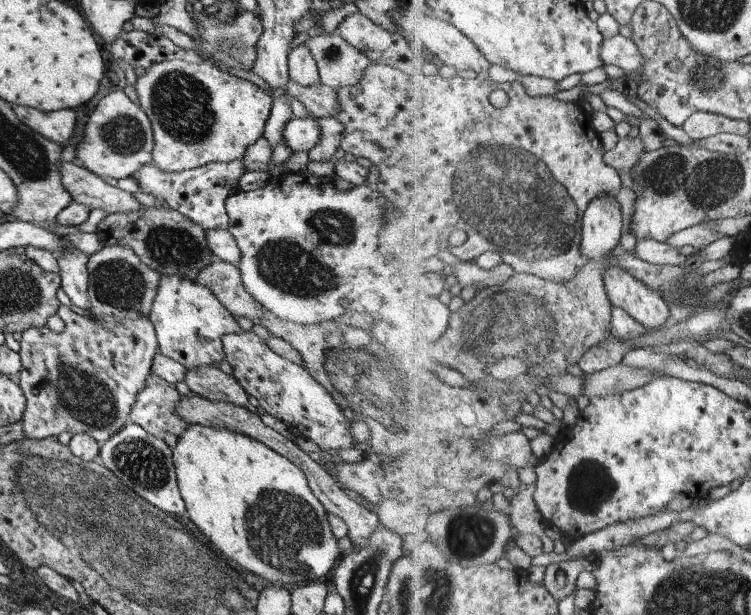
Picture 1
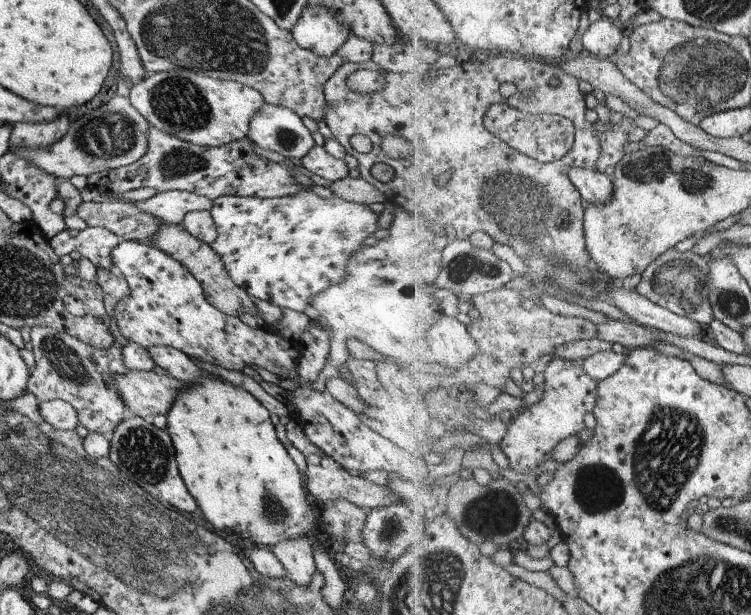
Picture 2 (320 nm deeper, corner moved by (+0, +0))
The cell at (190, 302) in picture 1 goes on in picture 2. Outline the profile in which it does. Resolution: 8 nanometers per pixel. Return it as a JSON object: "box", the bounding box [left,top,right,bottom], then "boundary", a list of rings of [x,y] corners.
{"box":[110,240,301,377],"boundary":[[[120,240],[110,250],[113,270],[120,274],[126,282],[128,293],[113,308],[113,318],[119,334],[128,342],[134,342],[146,349],[151,345],[167,345],[191,356],[191,360],[209,362],[227,370],[241,371],[243,366],[257,366],[279,377],[287,377],[297,372],[301,340],[288,340],[279,333],[267,330],[264,325],[249,327],[238,317],[229,316],[213,308],[203,296],[202,286],[194,276],[172,256],[159,250],[153,244],[132,240]]]}

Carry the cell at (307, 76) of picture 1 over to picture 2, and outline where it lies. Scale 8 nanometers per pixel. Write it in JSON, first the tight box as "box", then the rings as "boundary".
{"box":[290,3,350,56],"boundary":[[[306,3],[290,28],[294,41],[316,55],[331,56],[347,40],[350,28],[342,25],[325,7]]]}

